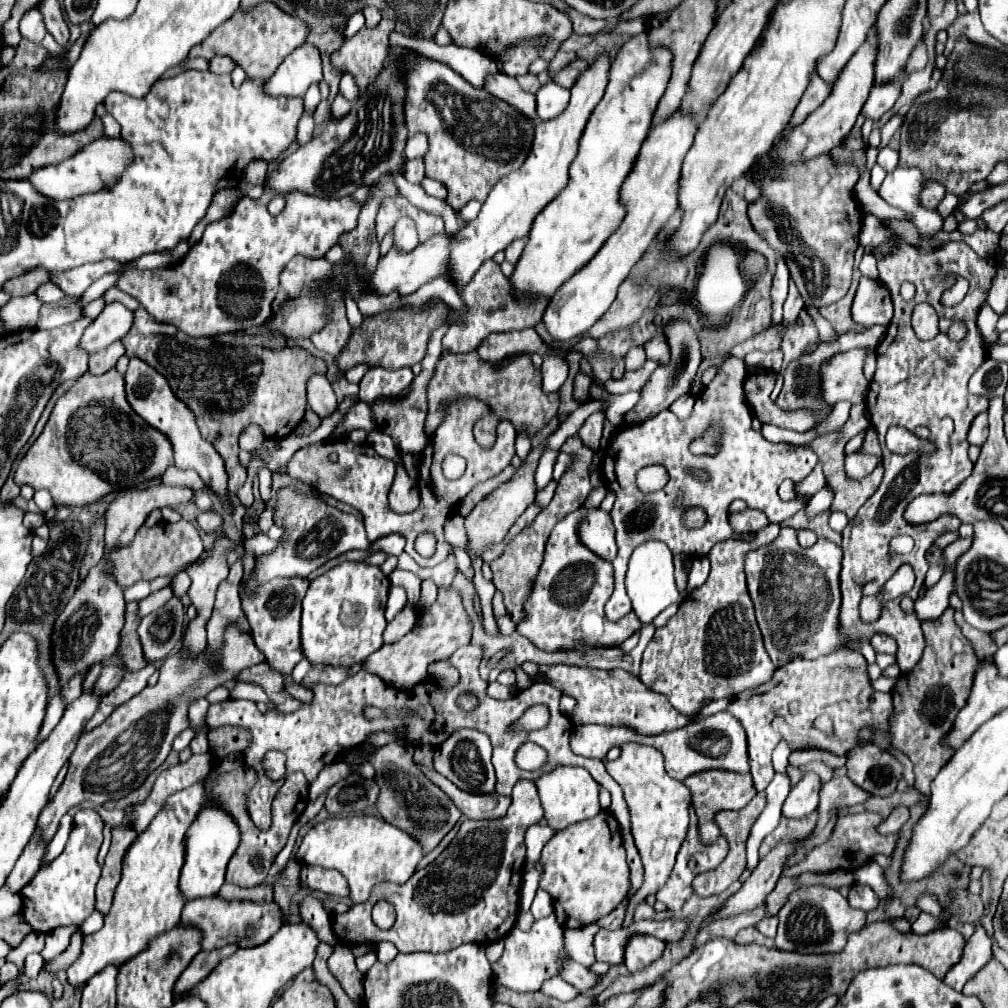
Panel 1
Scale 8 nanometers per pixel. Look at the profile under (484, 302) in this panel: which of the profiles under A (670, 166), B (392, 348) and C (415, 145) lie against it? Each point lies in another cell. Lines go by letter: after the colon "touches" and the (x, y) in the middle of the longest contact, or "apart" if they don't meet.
A: touches (544, 311)
B: touches (457, 321)
C: apart

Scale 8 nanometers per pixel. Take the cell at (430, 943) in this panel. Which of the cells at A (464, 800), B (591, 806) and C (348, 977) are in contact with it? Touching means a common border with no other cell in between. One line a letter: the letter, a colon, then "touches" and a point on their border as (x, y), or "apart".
A: touches (493, 819)
B: touches (539, 798)
C: touches (344, 943)

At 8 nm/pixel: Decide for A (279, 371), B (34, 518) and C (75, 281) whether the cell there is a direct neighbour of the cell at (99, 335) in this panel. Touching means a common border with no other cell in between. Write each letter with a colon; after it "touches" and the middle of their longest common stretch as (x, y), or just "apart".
A: touches (130, 327)
B: apart
C: apart

